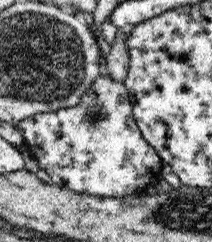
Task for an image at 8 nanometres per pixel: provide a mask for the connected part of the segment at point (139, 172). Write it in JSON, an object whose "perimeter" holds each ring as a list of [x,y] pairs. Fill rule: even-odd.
{"perimeter":[[[98,76],[94,85],[84,93],[76,107],[60,109],[54,113],[37,113],[23,119],[18,130],[24,137],[27,149],[36,157],[41,173],[52,183],[74,192],[102,197],[126,197],[140,195],[145,188],[161,178],[164,163],[158,152],[144,139],[132,114],[126,87],[109,76]]]}

